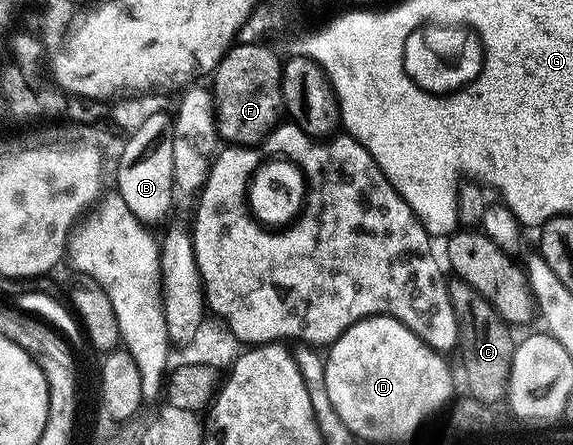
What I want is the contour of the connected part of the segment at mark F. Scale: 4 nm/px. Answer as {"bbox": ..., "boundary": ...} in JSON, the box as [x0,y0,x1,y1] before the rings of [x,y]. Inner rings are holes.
{"bbox":[211,43,283,147],"boundary":[[[237,43],[225,54],[211,74],[217,136],[222,142],[257,147],[277,128],[283,117],[282,64],[282,58],[277,58],[265,43]]]}

